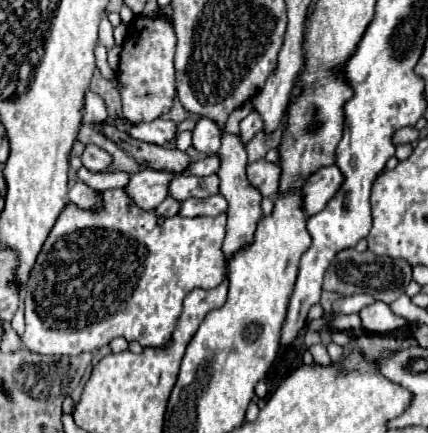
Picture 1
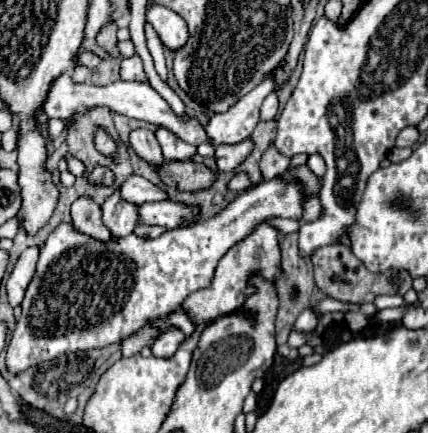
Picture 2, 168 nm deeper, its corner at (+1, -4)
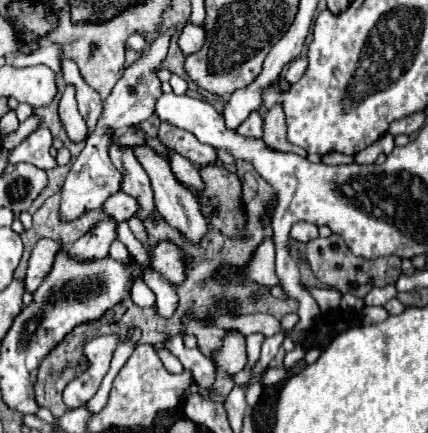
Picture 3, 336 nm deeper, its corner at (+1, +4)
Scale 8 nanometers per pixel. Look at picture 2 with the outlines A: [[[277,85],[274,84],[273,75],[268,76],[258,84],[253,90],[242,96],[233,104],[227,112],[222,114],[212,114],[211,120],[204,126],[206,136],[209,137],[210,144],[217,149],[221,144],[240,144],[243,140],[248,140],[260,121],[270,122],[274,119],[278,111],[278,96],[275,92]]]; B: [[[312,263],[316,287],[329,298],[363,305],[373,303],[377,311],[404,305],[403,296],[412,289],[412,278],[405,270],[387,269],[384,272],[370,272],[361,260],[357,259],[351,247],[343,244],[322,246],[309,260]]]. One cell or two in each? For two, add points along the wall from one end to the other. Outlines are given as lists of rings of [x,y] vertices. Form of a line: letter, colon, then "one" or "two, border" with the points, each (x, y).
A: two, border (274, 91), (271, 91), (264, 98), (260, 106), (260, 120)
B: two, border (402, 297), (397, 294), (379, 294), (372, 302)

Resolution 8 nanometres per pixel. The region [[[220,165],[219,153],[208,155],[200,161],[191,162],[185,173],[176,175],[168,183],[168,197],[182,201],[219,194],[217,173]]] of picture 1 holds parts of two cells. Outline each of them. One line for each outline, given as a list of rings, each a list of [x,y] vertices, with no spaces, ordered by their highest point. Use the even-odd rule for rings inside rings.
[[[214,153],[208,155],[200,161],[191,162],[188,169],[186,169],[185,174],[191,174],[193,176],[206,177],[211,174],[217,174],[218,169],[220,169],[221,157],[219,153]]]
[[[179,174],[168,183],[168,197],[174,200],[189,198],[206,198],[219,194],[219,178],[217,174],[200,177],[191,174]]]

